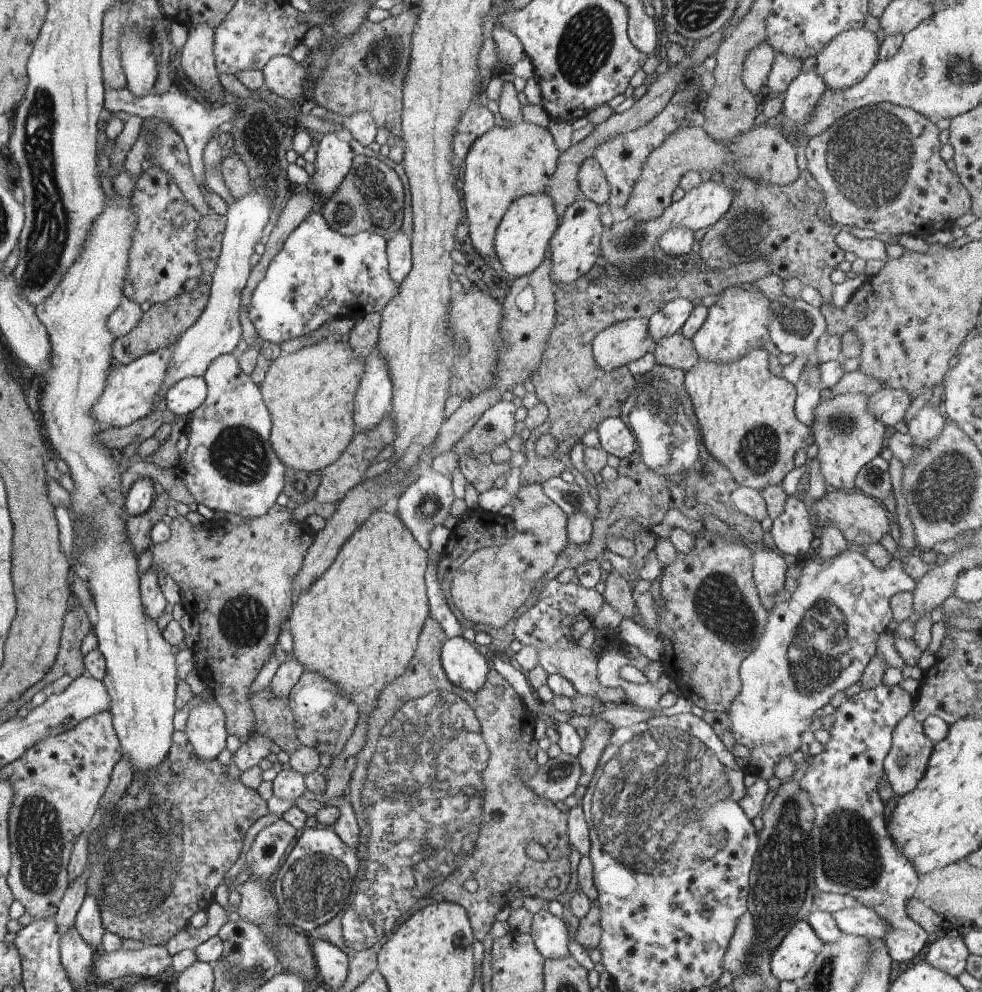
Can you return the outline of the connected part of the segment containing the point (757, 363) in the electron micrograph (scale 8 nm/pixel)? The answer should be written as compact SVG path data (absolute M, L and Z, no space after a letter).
M756 349L747 353L740 360L728 364L711 363L704 359L699 360L692 368L685 372L683 385L685 392L692 399L693 411L695 412L697 423L701 432L701 441L704 443L706 450L712 458L715 458L722 466L725 466L732 475L732 478L739 484L740 487L750 487L761 491L768 485L782 485L782 479L794 466L794 455L800 450L804 450L807 446L815 442L811 430L802 424L795 415L795 400L797 390L795 386L788 382L784 377L777 377L770 372L769 369L769 353L764 349Z

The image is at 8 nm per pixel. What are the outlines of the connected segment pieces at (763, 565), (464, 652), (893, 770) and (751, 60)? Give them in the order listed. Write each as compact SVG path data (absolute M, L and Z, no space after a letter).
M761 543L753 552L753 579L762 606L770 612L776 606L774 596L785 588L785 572L790 560L780 552L763 547Z
M462 636L446 640L441 648L441 660L449 681L470 692L484 686L492 668L491 661L480 653L478 646Z
M908 713L896 724L892 731L891 751L883 762L883 772L886 773L894 793L902 796L917 787L928 766L934 745L935 742L924 733L922 723L918 722L913 714Z
M766 42L760 43L748 52L743 62L743 83L758 98L762 98L765 92L765 84L775 61L775 52Z

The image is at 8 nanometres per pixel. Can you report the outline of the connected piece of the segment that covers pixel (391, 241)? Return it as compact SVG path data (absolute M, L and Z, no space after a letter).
M401 229L387 238L387 255L390 257L390 273L396 284L406 278L412 268L411 236Z

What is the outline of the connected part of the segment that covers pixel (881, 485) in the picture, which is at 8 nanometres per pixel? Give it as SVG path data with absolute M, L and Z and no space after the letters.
M881 455L860 469L855 480L855 490L874 497L882 503L892 492L888 463Z

